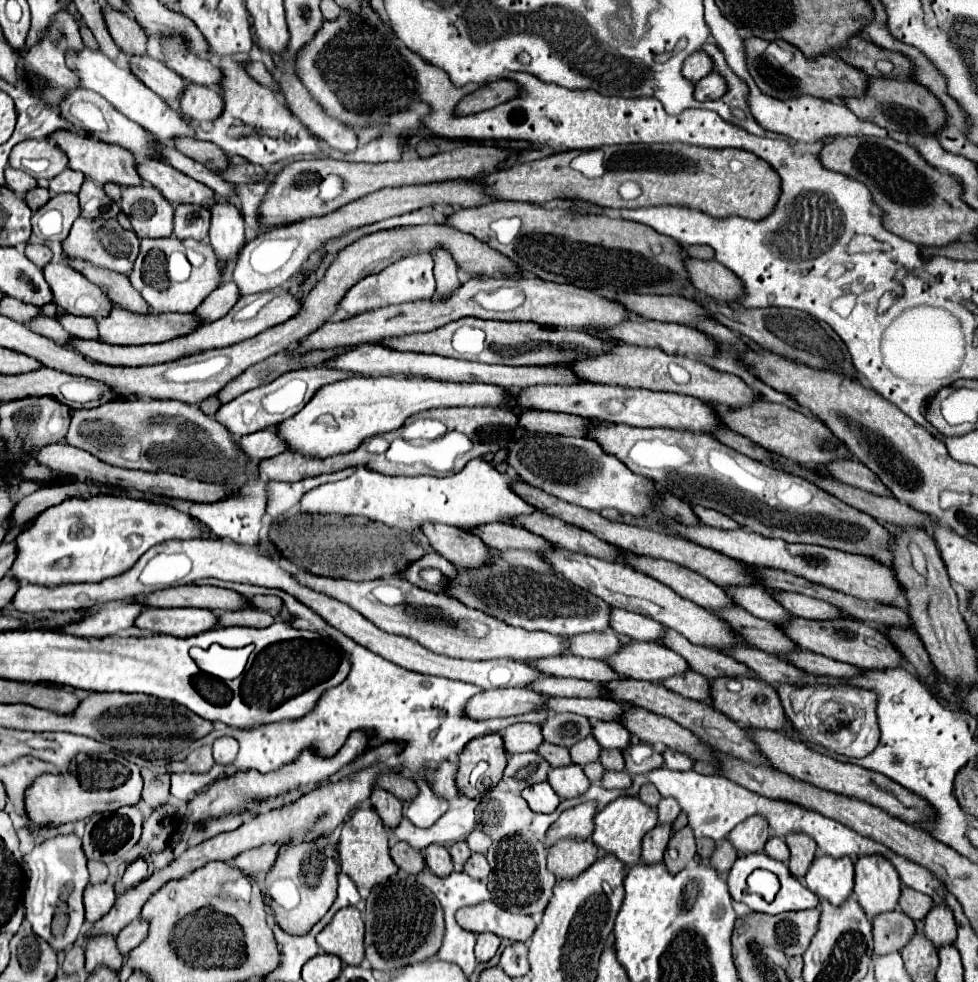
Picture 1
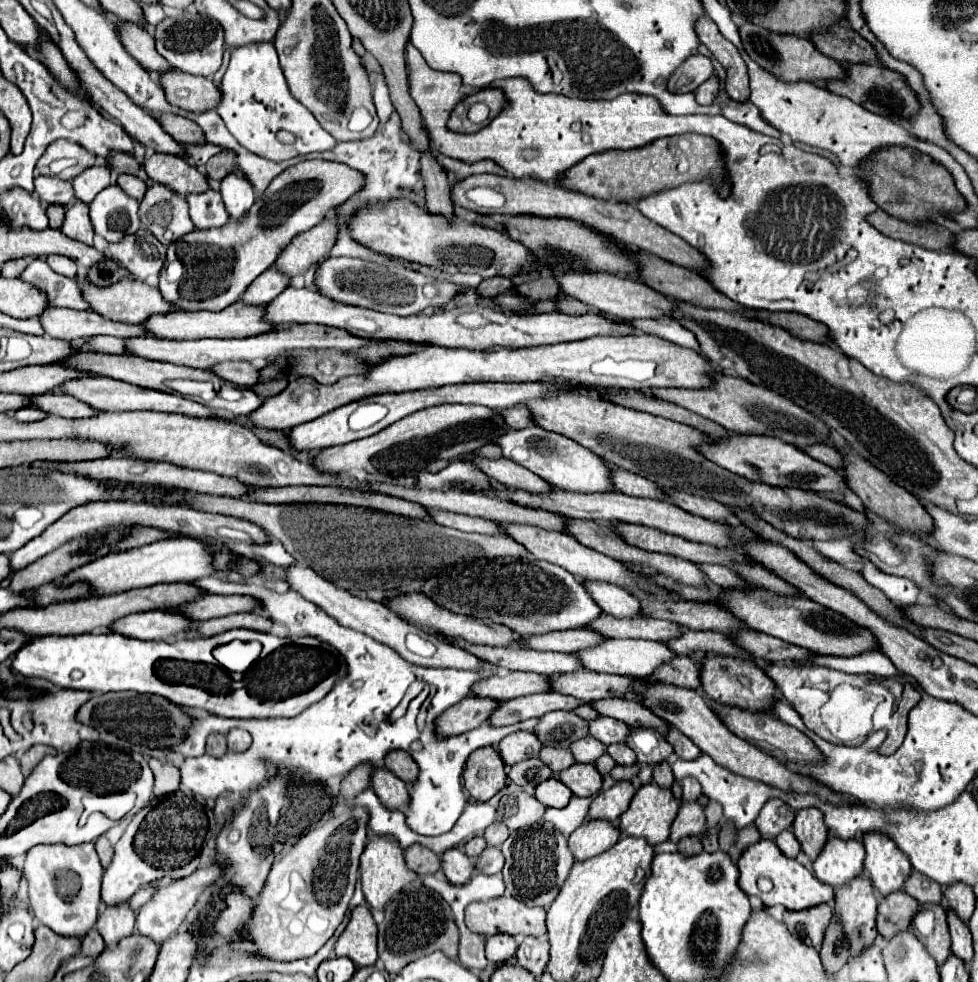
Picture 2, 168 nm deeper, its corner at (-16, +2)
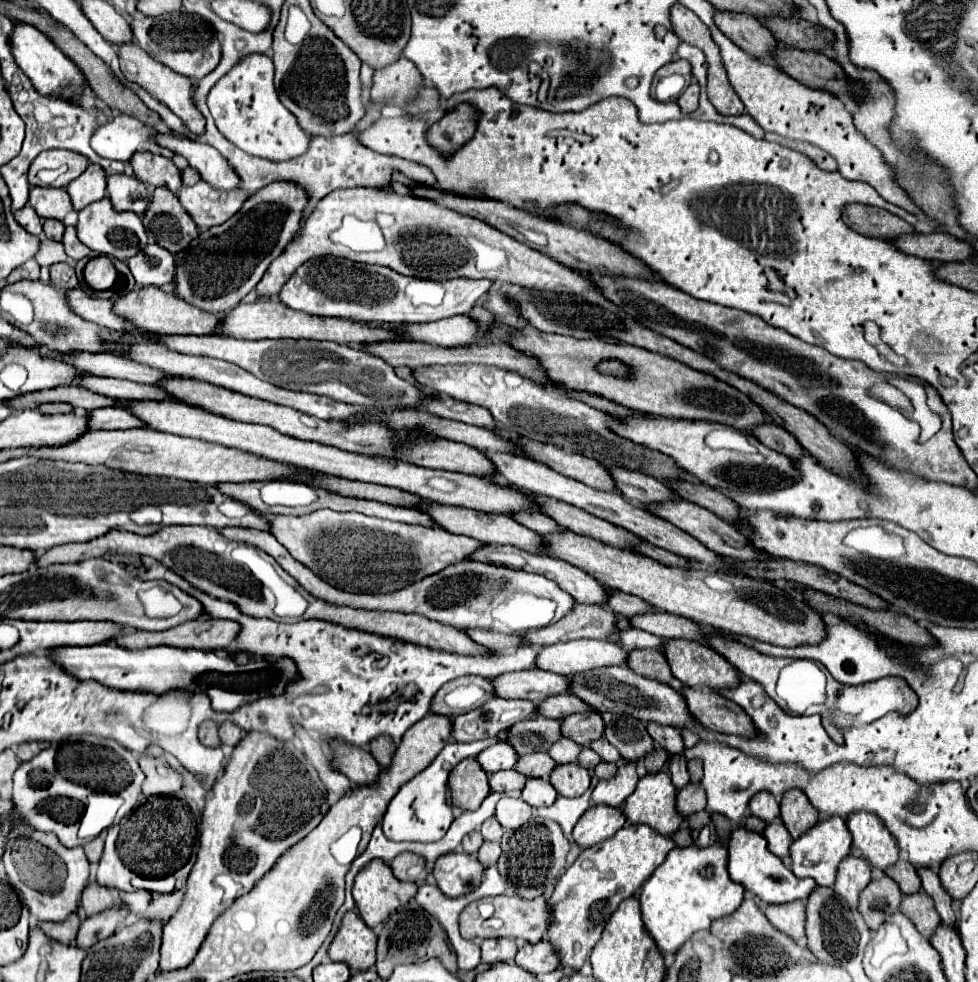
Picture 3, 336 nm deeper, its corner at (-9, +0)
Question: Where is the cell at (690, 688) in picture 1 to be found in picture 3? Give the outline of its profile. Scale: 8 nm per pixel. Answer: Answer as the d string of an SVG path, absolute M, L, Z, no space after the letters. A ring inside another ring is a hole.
M631 650L627 654L625 662L633 672L645 676L645 678L655 678L663 684L671 682L671 670L669 664L665 662L665 656L661 650Z

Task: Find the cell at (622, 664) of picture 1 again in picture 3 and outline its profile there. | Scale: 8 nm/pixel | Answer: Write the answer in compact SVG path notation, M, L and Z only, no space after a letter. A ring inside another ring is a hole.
M571 640L543 646L535 658L535 668L555 674L575 674L597 666L623 666L625 648L607 640Z

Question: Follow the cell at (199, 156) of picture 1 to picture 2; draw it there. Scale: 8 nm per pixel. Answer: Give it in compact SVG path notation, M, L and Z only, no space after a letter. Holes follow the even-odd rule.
M160 114L156 118L162 124L162 128L170 136L174 136L178 142L182 142L182 144L206 144L206 136L196 122L192 122L188 118L174 116L174 114Z

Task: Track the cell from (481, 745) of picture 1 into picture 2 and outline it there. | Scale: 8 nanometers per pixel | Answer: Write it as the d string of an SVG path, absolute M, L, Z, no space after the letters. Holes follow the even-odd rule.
M478 748L466 764L464 786L472 798L486 802L506 786L506 766L496 748Z

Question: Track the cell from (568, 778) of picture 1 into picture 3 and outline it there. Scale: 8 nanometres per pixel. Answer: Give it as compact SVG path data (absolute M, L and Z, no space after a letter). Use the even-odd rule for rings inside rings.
M559 764L553 768L549 782L553 784L553 788L557 790L557 794L561 796L581 796L591 782L589 772L583 766L577 764Z

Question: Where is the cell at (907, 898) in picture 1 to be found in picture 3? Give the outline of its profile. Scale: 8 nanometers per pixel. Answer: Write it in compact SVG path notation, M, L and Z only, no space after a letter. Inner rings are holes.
M903 858L897 864L889 866L885 870L885 874L899 884L899 888L901 888L903 894L913 894L913 892L921 890L921 878L919 878L917 870L913 868L911 862L907 862Z

